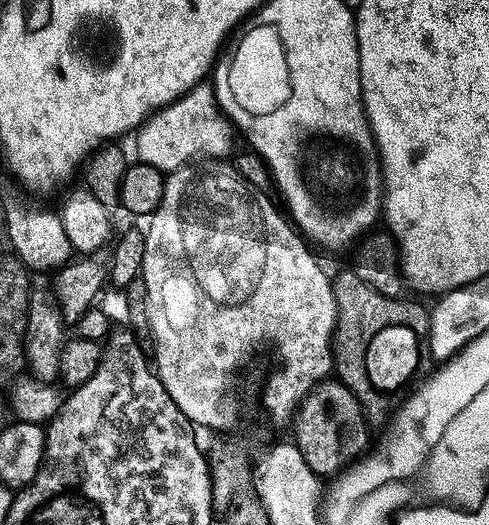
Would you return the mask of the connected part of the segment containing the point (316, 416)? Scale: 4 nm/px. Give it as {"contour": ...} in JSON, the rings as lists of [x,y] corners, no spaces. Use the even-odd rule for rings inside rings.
{"contour":[[[329,379],[316,386],[315,391],[300,406],[292,431],[296,437],[294,444],[302,453],[306,464],[321,479],[339,476],[369,448],[370,430],[364,409],[353,392],[338,379]]]}

